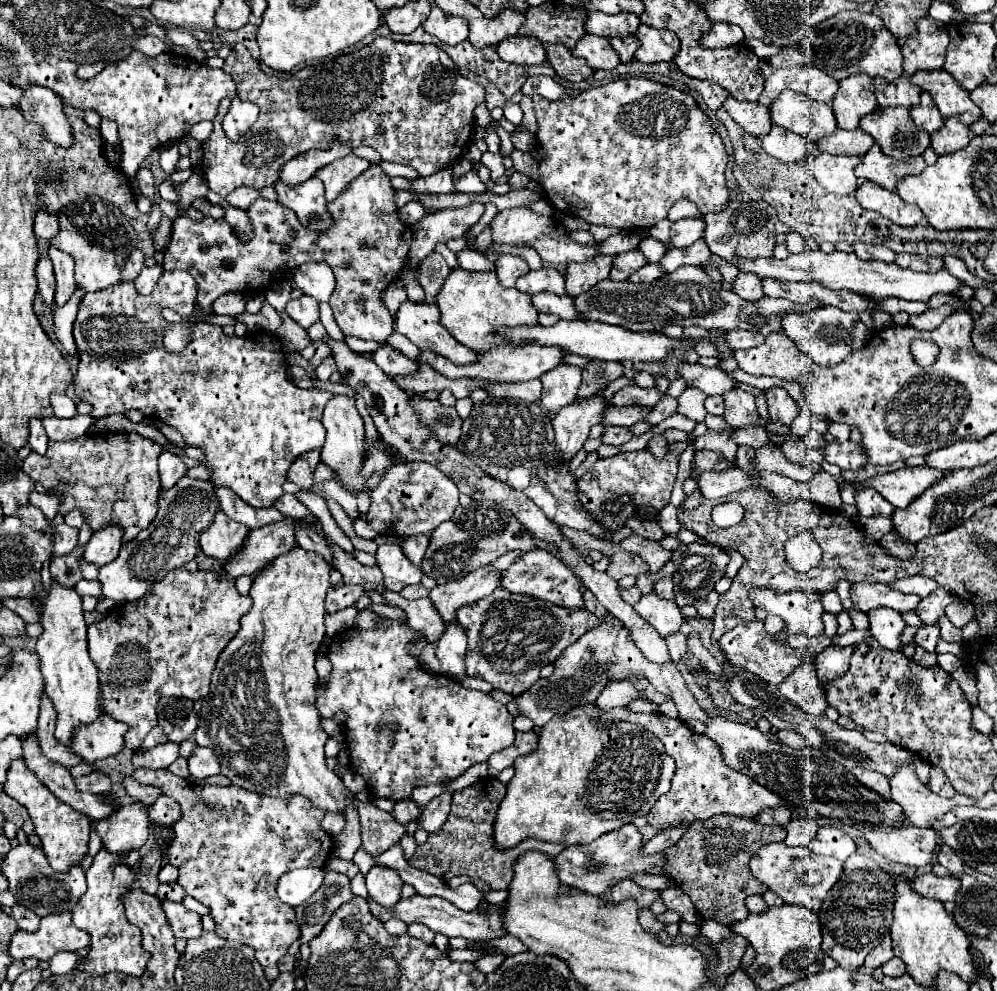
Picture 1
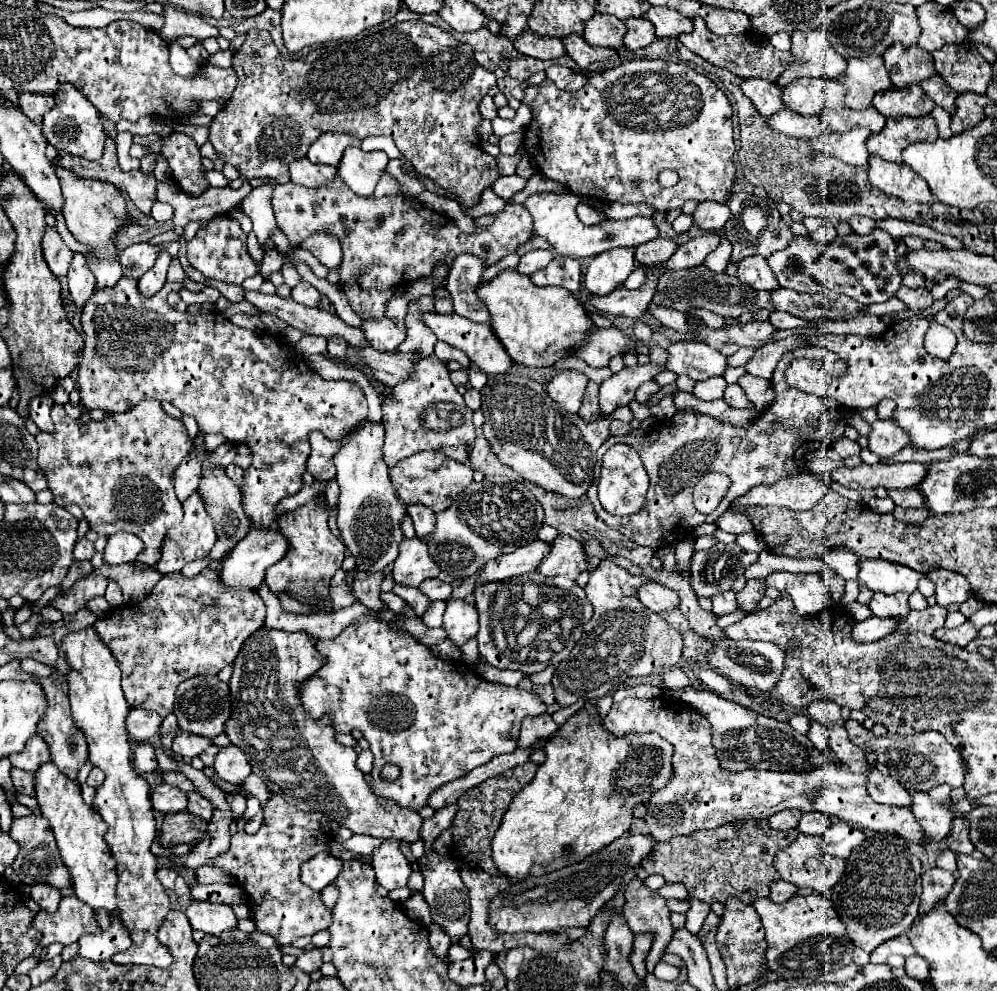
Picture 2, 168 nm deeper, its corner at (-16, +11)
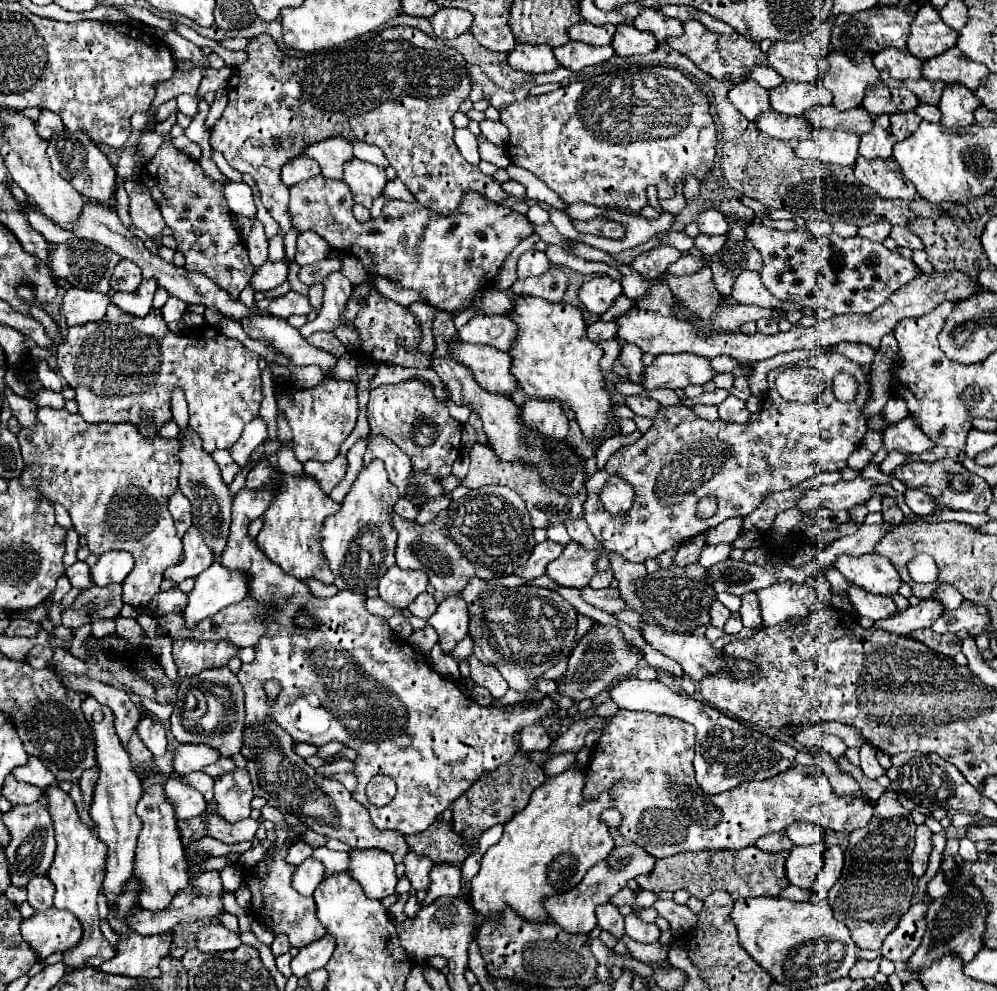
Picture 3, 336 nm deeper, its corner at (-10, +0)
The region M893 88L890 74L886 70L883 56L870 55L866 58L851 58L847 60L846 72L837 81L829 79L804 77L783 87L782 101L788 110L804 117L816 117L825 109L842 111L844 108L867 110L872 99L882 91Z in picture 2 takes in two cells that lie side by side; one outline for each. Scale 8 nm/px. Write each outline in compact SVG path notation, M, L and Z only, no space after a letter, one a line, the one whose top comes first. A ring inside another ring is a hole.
M870 55L870 57L866 58L848 59L846 72L839 77L839 80L847 91L845 98L846 108L859 111L870 108L874 96L880 94L882 91L889 91L893 88L890 74L884 64L884 58L878 55Z
M804 77L783 87L782 101L788 110L804 117L816 117L825 109L846 108L846 89L840 80Z

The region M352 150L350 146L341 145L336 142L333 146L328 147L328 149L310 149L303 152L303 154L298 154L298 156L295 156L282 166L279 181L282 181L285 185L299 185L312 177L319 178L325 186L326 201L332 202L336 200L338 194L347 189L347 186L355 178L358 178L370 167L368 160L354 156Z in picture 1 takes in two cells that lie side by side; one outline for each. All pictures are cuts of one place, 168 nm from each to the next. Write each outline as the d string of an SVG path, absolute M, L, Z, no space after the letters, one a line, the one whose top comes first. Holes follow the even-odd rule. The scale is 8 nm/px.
M336 142L328 149L310 149L303 154L298 154L282 166L279 181L285 185L299 185L314 177L315 172L327 166L328 163L351 154L352 150L350 146Z
M353 153L339 158L335 162L328 163L324 168L315 172L314 177L319 178L325 186L325 197L327 202L336 200L338 194L347 189L355 178L358 178L370 167L370 162Z

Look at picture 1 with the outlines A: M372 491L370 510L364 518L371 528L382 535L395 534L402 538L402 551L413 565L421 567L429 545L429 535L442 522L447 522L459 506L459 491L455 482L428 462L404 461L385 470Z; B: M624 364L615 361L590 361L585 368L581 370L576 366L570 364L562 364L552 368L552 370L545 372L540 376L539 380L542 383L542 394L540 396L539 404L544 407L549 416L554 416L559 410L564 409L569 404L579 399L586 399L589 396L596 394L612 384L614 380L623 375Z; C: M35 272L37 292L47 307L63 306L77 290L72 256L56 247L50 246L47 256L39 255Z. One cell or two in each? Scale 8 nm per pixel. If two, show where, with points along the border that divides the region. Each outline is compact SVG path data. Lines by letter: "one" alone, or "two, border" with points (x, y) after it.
A: two, border (400, 535), (411, 533), (426, 533), (428, 535)
B: two, border (582, 370), (577, 387), (577, 397)
C: two, border (47, 256), (51, 261), (54, 276), (53, 303), (55, 306)

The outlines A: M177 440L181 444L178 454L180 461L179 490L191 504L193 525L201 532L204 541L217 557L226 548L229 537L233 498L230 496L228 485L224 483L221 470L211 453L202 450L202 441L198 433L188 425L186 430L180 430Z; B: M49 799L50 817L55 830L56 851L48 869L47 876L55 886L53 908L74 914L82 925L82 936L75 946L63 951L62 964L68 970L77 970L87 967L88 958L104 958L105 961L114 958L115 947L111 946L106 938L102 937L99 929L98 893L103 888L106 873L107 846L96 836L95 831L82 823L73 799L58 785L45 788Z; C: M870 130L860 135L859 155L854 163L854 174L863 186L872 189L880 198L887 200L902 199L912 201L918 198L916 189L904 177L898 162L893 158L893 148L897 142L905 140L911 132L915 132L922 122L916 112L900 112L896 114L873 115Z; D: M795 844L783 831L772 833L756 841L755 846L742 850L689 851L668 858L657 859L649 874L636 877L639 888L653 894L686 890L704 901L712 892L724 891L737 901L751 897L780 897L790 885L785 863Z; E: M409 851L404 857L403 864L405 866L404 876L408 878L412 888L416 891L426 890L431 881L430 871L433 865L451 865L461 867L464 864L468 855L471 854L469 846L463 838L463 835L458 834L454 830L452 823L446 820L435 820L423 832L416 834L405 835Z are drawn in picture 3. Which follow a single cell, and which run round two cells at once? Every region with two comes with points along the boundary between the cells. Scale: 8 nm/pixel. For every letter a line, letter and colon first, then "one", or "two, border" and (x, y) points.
A: one
B: one
C: two, border (859, 155), (868, 159), (892, 157)
D: two, border (755, 846), (762, 852), (767, 853), (788, 851)
E: two, border (409, 850), (411, 849), (420, 856), (426, 856), (433, 864)

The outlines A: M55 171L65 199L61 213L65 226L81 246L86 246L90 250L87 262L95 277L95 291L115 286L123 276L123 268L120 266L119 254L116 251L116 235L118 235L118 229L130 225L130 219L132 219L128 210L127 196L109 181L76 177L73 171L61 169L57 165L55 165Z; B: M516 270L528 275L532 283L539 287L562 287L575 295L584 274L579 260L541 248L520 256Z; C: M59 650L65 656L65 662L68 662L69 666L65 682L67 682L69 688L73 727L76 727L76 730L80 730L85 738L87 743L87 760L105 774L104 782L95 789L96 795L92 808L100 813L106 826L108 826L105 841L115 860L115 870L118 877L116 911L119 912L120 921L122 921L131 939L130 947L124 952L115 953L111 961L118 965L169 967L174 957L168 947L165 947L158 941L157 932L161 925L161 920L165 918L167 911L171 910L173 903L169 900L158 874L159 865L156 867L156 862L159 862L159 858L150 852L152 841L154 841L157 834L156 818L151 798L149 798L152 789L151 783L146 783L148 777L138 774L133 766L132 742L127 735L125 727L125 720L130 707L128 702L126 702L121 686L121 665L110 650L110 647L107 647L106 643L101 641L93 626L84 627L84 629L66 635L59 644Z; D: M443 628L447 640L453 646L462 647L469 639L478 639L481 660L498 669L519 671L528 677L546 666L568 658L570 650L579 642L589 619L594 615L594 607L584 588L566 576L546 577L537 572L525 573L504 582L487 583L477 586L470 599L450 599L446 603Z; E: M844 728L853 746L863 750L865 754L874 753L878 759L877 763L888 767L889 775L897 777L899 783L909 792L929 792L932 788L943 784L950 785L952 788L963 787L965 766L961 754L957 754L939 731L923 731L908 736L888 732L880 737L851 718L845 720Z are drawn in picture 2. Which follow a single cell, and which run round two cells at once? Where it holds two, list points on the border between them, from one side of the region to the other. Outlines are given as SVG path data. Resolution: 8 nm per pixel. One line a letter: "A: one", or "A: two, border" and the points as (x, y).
A: two, border (90, 257), (99, 261), (117, 259)
B: two, border (556, 255), (546, 266), (528, 275)
C: one
D: two, border (471, 600), (478, 613), (476, 636)
E: one

